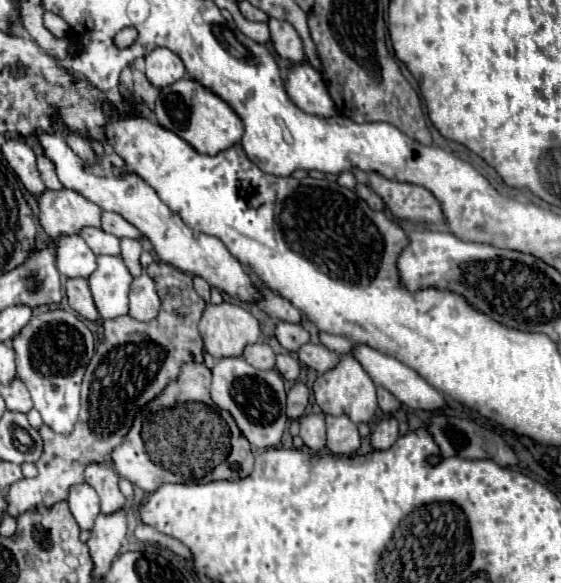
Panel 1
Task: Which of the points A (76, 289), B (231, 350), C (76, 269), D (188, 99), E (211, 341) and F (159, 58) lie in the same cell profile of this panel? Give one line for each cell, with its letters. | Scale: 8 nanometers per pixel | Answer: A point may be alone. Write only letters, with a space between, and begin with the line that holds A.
A
B E
C
D
F

